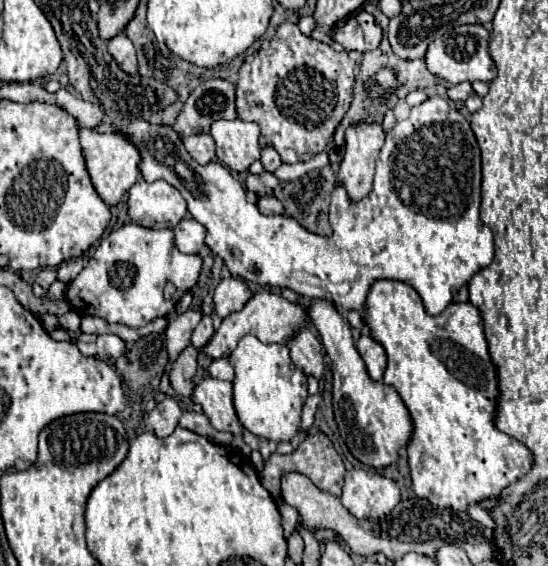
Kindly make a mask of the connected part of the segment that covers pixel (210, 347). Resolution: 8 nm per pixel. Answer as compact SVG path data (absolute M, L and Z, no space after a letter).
M258 292L246 302L246 306L240 312L232 312L230 316L226 316L222 320L220 328L214 332L210 342L200 348L200 352L204 356L208 356L210 360L228 358L234 352L238 340L248 334L256 336L264 344L272 344L272 342L286 344L286 336L290 336L290 332L294 332L294 328L298 328L298 324L306 324L306 310L300 304L290 304L288 300L284 300L282 296L272 294L272 292Z

